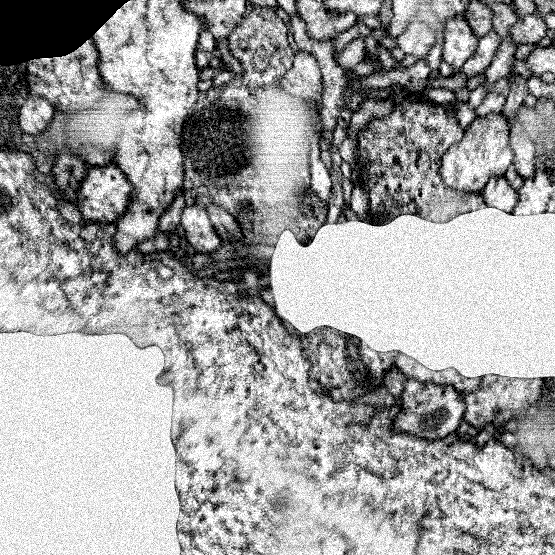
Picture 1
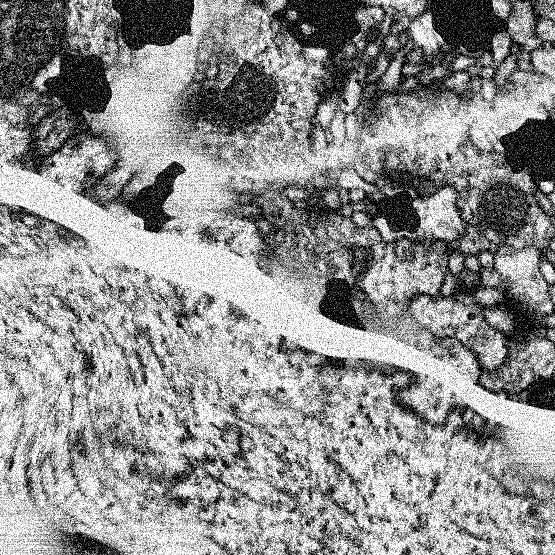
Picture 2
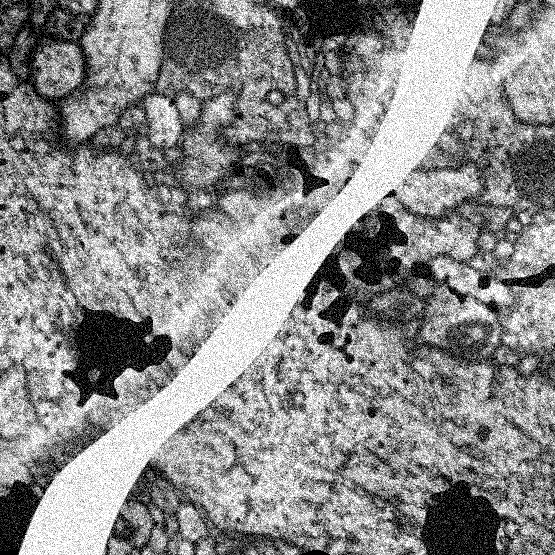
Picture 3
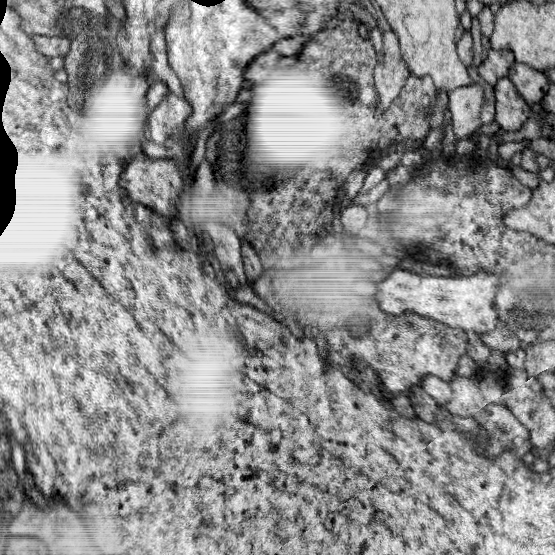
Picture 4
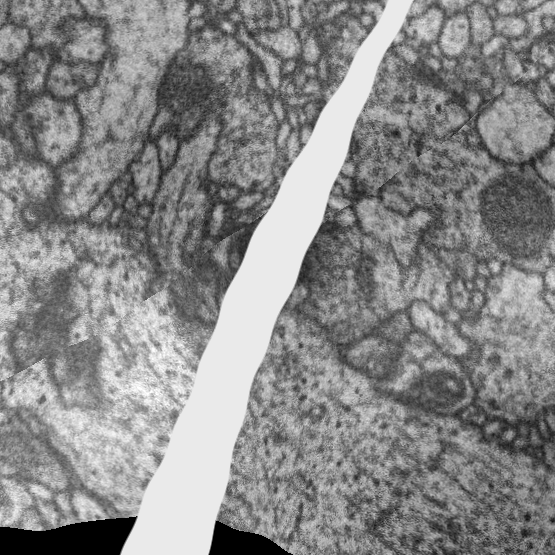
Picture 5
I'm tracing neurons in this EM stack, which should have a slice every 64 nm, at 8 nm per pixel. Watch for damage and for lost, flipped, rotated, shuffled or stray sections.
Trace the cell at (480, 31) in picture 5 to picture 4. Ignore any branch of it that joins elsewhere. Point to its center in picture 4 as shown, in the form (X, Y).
(531, 85)

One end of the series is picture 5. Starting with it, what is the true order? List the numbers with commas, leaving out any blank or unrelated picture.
5, 3, 1, 2, 4

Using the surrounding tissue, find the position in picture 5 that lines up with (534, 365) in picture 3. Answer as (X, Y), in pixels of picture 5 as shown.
(506, 424)

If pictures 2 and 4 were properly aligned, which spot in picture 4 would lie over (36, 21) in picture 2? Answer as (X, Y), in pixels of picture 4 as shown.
(92, 53)

